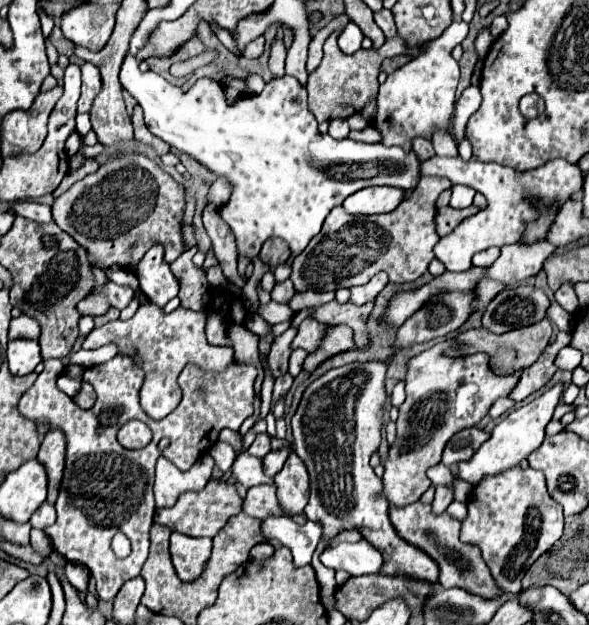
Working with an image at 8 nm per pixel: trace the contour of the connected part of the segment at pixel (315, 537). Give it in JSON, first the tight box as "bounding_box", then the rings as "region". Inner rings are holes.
{"bounding_box":[263,517,321,565],"region":[[[269,517],[263,521],[263,533],[267,539],[275,539],[291,549],[295,565],[309,565],[311,555],[321,539],[321,527],[317,523],[297,525],[291,517]]]}

